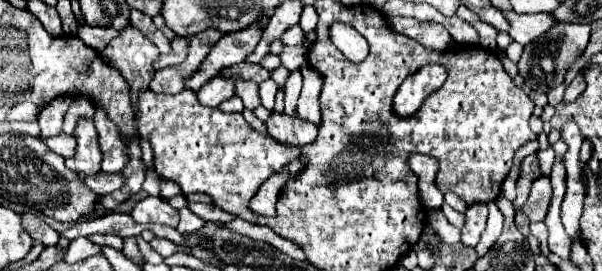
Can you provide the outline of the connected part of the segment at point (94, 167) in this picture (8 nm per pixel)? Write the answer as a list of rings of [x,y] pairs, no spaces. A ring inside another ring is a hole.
[[[80,120],[74,132],[78,140],[76,154],[66,160],[66,166],[80,176],[92,176],[100,172],[102,152],[98,148],[98,132],[92,120]]]

